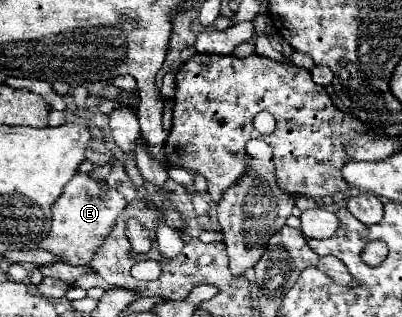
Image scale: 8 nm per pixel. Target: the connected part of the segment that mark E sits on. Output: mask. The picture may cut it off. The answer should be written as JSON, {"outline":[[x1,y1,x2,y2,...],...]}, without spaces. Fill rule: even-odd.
{"outline":[[75,174,63,188,63,194,53,204,53,224,49,236,41,242,41,248,55,252,63,262,71,266,87,266,93,248,101,244,101,236,113,228,113,220,127,206,121,192,111,188,107,182,95,180,91,174]]}

